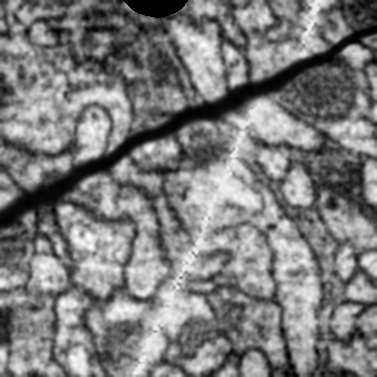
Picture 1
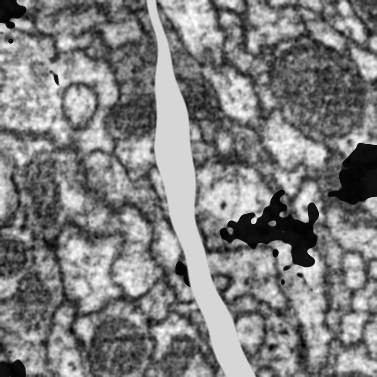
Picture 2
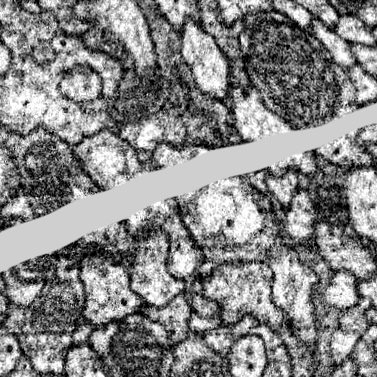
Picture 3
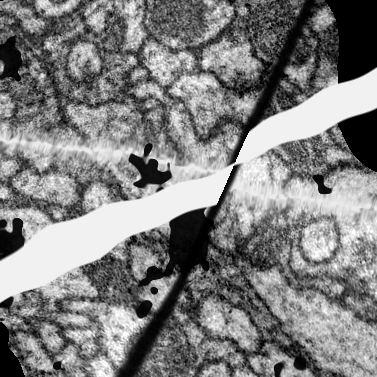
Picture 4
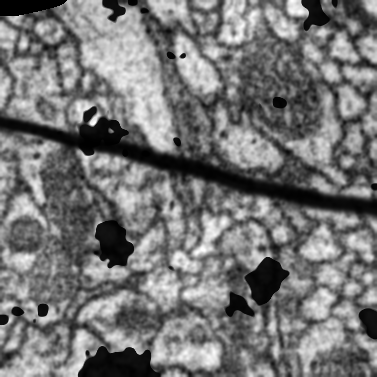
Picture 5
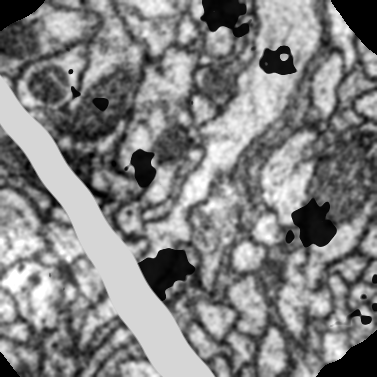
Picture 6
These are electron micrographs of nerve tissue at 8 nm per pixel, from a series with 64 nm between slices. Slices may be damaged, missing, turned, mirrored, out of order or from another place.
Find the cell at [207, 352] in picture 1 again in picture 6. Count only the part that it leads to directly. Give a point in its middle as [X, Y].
[36, 290]

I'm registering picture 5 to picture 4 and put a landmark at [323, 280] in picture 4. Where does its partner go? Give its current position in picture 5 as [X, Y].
[96, 86]

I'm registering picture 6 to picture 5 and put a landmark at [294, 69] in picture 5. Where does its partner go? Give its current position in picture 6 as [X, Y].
[365, 189]

